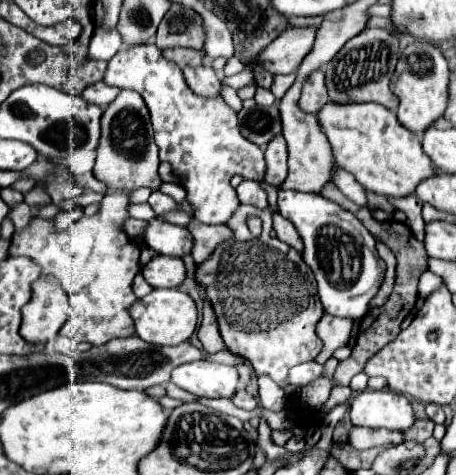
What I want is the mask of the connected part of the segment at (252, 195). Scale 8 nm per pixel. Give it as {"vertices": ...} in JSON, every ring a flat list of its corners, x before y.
{"vertices":[[251,179,241,181,241,185,237,187,237,193,239,193,241,203,249,203,249,205,255,205,259,209,265,209,269,205,267,193,261,189,261,185,257,181,251,181]]}

